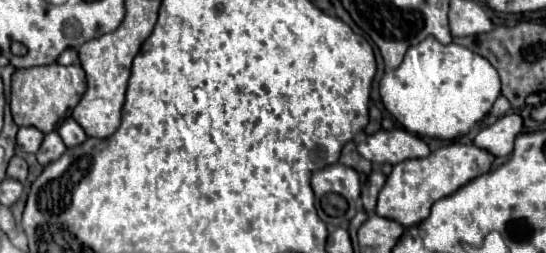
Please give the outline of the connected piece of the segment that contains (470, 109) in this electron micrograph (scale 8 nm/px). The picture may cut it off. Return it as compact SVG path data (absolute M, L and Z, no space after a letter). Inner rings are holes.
M428 36L420 44L408 48L404 62L396 70L384 74L380 96L392 118L408 132L454 140L482 124L484 116L500 96L500 76L480 54L458 44L444 46L436 38Z

